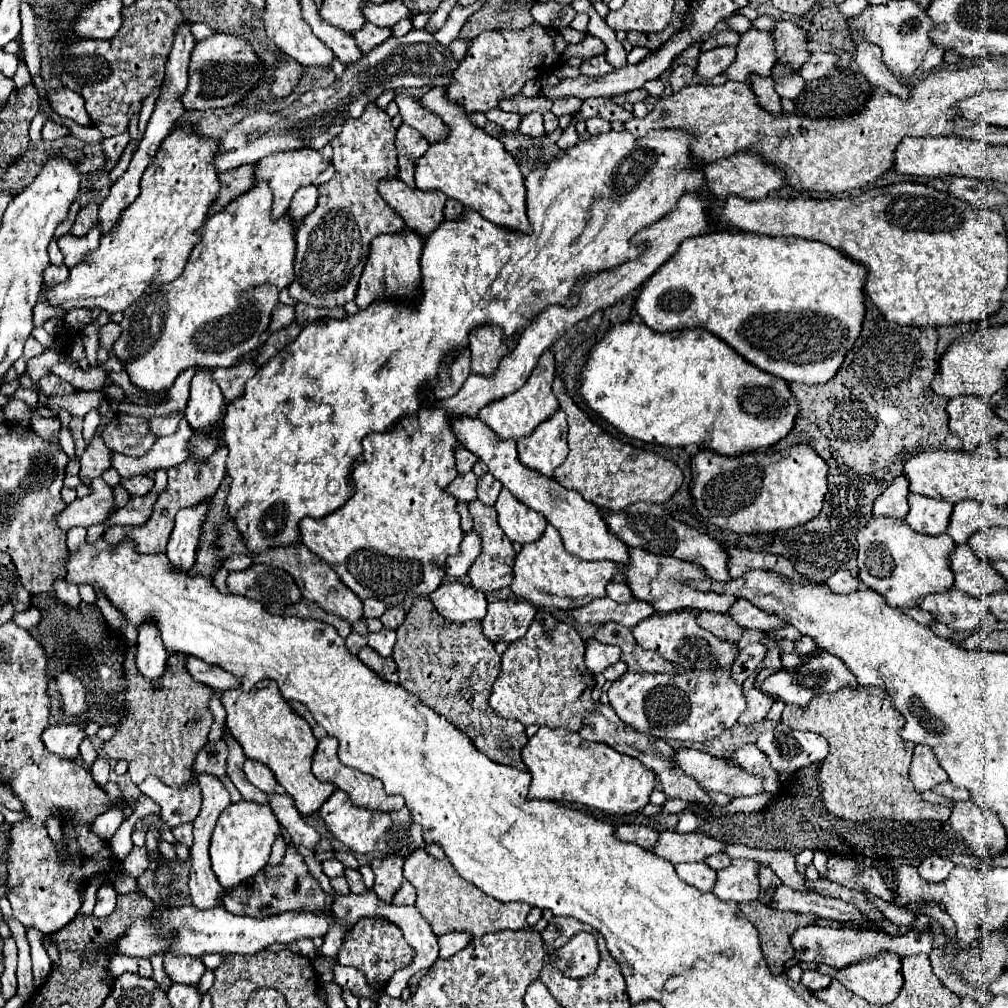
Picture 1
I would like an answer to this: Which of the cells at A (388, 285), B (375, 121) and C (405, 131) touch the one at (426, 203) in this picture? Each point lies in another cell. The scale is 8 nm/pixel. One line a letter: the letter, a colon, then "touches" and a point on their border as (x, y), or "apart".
A: touches (415, 230)
B: touches (387, 201)
C: touches (404, 181)

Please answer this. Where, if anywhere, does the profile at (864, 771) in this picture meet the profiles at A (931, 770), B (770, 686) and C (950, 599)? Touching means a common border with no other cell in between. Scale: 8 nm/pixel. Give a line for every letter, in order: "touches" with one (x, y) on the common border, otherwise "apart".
A: touches (909, 772)
B: touches (822, 695)
C: apart

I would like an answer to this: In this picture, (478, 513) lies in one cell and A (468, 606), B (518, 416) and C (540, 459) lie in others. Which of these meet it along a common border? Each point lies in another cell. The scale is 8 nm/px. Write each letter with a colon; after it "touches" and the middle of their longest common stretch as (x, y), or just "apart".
A: touches (477, 589)
B: apart
C: apart

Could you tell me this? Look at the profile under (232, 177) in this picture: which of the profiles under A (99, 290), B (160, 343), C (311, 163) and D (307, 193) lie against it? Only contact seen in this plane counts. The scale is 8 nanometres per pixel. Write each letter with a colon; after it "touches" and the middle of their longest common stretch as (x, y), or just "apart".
A: touches (217, 194)
B: touches (233, 199)
C: touches (255, 173)
D: apart

